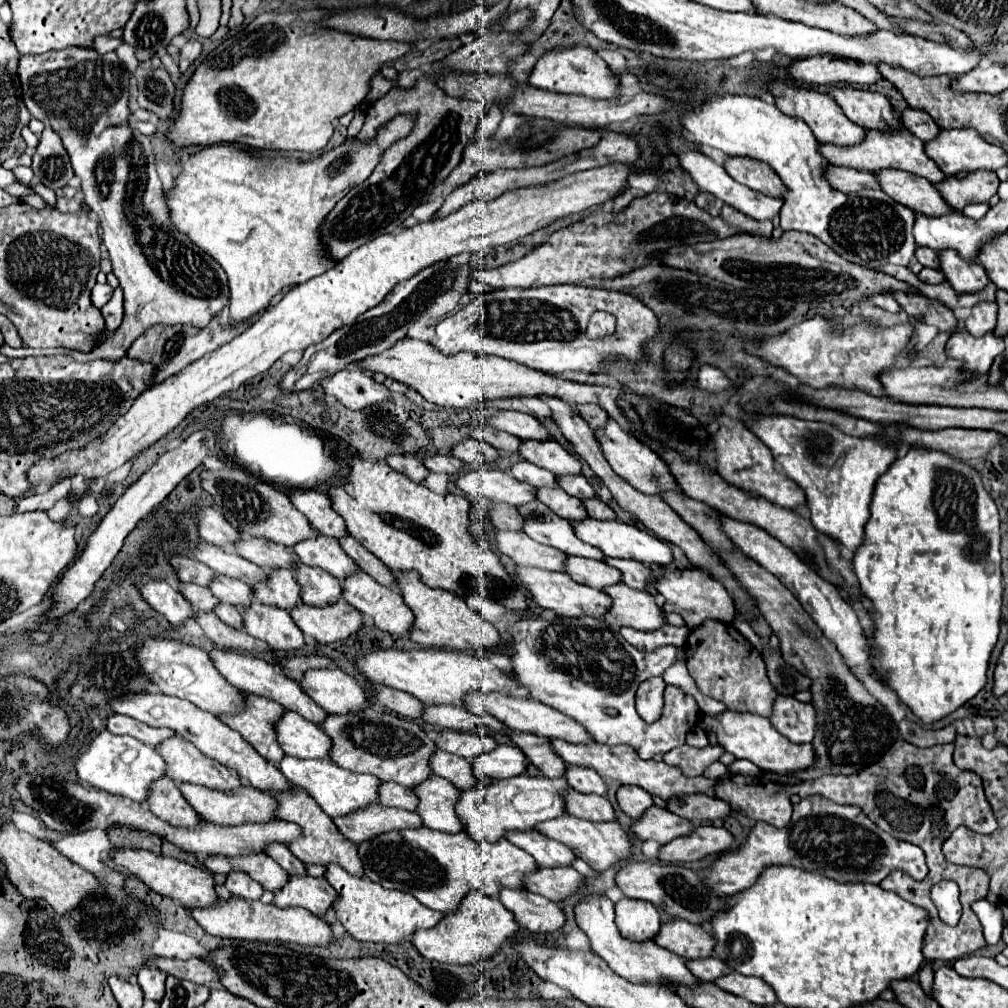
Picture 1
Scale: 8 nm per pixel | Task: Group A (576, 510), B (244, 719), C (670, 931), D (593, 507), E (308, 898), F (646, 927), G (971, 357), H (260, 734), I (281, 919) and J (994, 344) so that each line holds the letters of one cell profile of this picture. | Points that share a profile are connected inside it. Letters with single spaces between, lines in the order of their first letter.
A
B H
C
D
E
F
G J
I

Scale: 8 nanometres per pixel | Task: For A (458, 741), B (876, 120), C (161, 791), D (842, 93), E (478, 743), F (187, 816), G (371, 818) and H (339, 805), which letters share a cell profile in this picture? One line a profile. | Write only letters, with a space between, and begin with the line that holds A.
A E
B D
C F
G
H

